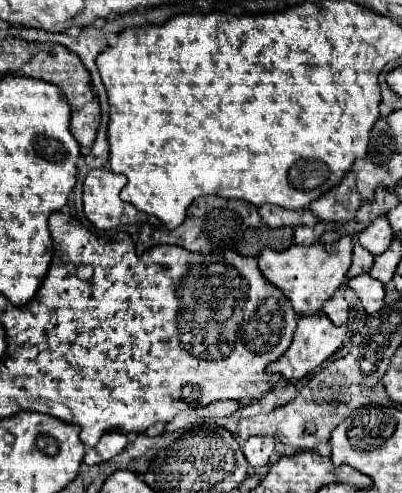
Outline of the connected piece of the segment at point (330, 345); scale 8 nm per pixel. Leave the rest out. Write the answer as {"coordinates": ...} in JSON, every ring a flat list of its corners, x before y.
{"coordinates":[[318,313,314,317,300,317,290,349,278,361,274,361,266,371,278,373,284,379,296,379,298,381,304,375,308,375,312,369,316,369,322,361,326,361,336,349,340,349,346,335,348,335,348,329,346,327,334,327,334,323,324,313]]}

